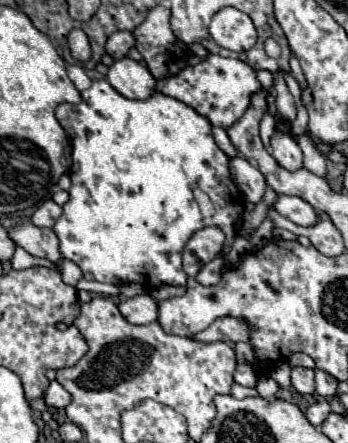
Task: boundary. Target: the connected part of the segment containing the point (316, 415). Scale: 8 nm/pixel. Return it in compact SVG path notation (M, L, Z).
M318 400L316 404L308 406L308 410L306 410L306 418L308 418L314 426L320 426L320 424L326 420L328 414L330 414L330 404L328 404L326 400Z

